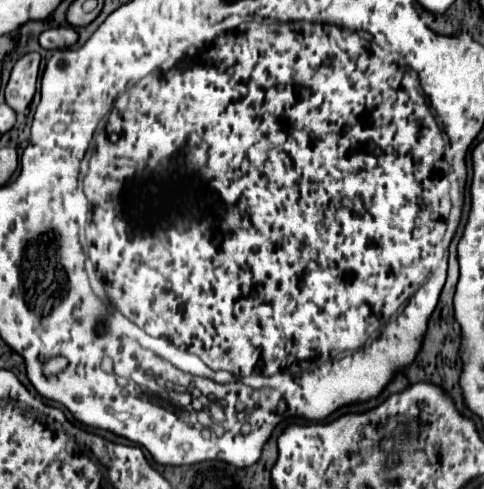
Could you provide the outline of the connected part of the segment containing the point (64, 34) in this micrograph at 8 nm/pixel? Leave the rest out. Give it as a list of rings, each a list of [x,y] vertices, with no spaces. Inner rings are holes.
[[[62,26],[62,28],[50,28],[40,34],[40,46],[46,50],[56,50],[56,48],[70,48],[78,42],[78,32],[72,26]]]

